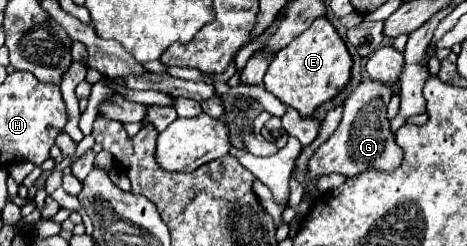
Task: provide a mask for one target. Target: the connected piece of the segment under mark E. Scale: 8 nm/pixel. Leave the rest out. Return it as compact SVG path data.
M322 16L312 22L312 26L296 36L286 48L282 48L266 70L264 86L286 106L296 108L304 118L312 116L314 110L338 96L352 78L352 56L346 42L340 38L332 22Z

